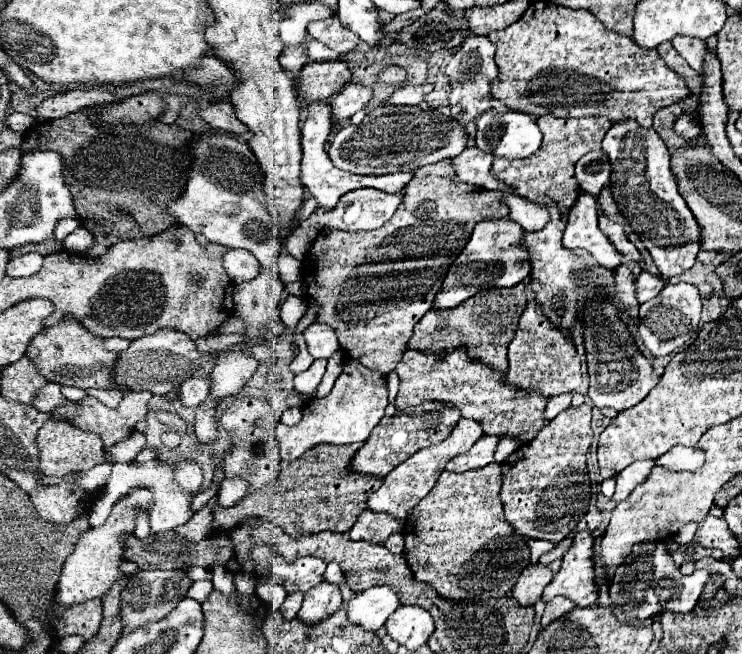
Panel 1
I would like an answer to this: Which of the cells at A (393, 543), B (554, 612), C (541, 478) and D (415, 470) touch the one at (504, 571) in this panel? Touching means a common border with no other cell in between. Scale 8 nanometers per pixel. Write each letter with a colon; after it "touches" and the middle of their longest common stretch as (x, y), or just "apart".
A: touches (404, 541)
B: apart
C: touches (503, 506)
D: touches (423, 498)

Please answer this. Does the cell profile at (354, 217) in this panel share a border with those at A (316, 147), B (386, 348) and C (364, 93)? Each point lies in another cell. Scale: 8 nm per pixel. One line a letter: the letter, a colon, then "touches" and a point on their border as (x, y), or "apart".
A: touches (356, 189)
B: touches (354, 230)
C: apart

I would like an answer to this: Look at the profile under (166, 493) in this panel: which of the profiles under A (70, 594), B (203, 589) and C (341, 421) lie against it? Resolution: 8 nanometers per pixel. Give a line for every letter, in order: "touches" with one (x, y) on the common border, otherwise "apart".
A: touches (123, 497)
B: apart
C: apart

